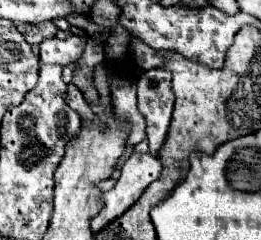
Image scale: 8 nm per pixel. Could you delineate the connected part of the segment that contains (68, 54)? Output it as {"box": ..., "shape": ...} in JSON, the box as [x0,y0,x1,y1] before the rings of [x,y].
{"box":[39,36,85,66],"shape":[[[53,36],[53,38],[45,38],[39,48],[41,48],[41,62],[43,64],[59,62],[61,66],[67,66],[67,64],[81,58],[83,48],[85,48],[85,38],[71,36],[67,40],[59,40],[57,36]]]}

